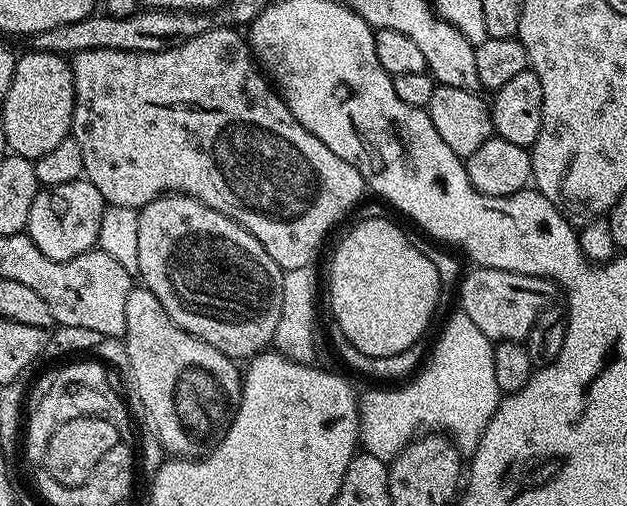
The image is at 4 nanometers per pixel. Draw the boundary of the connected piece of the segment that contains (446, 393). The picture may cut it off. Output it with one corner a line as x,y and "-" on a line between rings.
455,309
414,378
392,386
395,387
392,391
367,391
364,395
362,392
359,399
362,450
390,464
420,433
445,433
460,452
475,451
501,398
497,377
493,377
494,351
493,340
485,337
462,309

